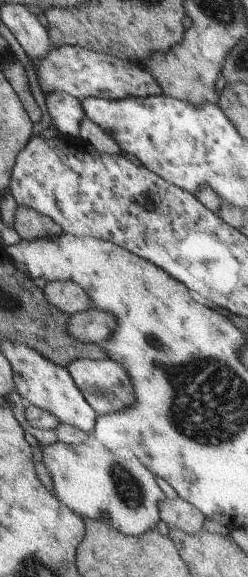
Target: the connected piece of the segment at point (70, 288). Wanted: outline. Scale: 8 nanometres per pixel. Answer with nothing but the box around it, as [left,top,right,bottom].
[46,280,94,315]

